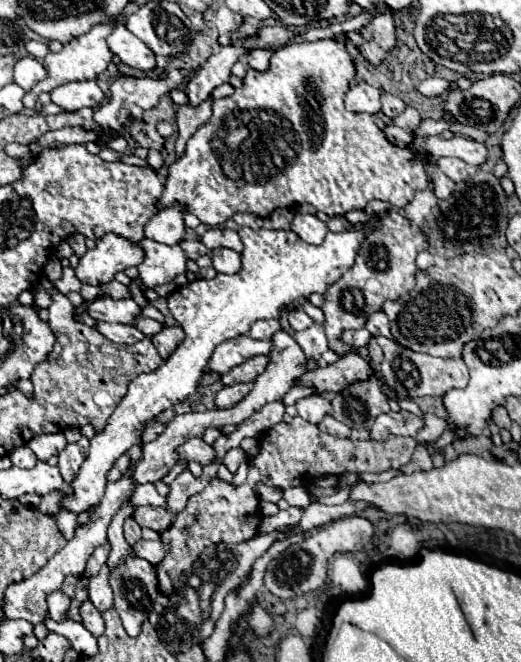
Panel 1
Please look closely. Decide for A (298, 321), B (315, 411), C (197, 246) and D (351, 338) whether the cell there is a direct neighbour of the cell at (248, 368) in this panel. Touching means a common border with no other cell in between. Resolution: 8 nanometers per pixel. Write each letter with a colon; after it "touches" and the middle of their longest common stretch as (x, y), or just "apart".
A: apart
B: apart
C: apart
D: apart

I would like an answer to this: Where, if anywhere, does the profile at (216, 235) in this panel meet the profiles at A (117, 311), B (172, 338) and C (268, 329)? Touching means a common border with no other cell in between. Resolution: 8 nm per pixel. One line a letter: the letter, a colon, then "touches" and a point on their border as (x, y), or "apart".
A: apart
B: apart
C: apart

